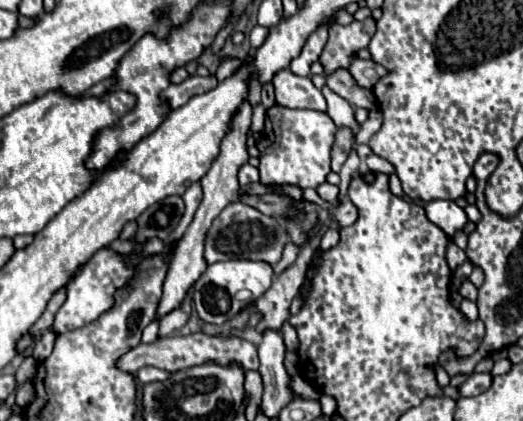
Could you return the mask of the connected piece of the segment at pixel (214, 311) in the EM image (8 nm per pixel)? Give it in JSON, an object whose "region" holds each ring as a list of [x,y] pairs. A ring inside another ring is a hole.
{"region":[[[227,260],[227,262],[215,262],[209,264],[207,270],[201,274],[201,278],[195,282],[193,292],[193,304],[201,320],[211,324],[223,324],[229,320],[231,310],[231,298],[237,290],[247,288],[253,292],[253,300],[257,300],[273,280],[273,268],[267,262],[253,262],[253,260]]]}

